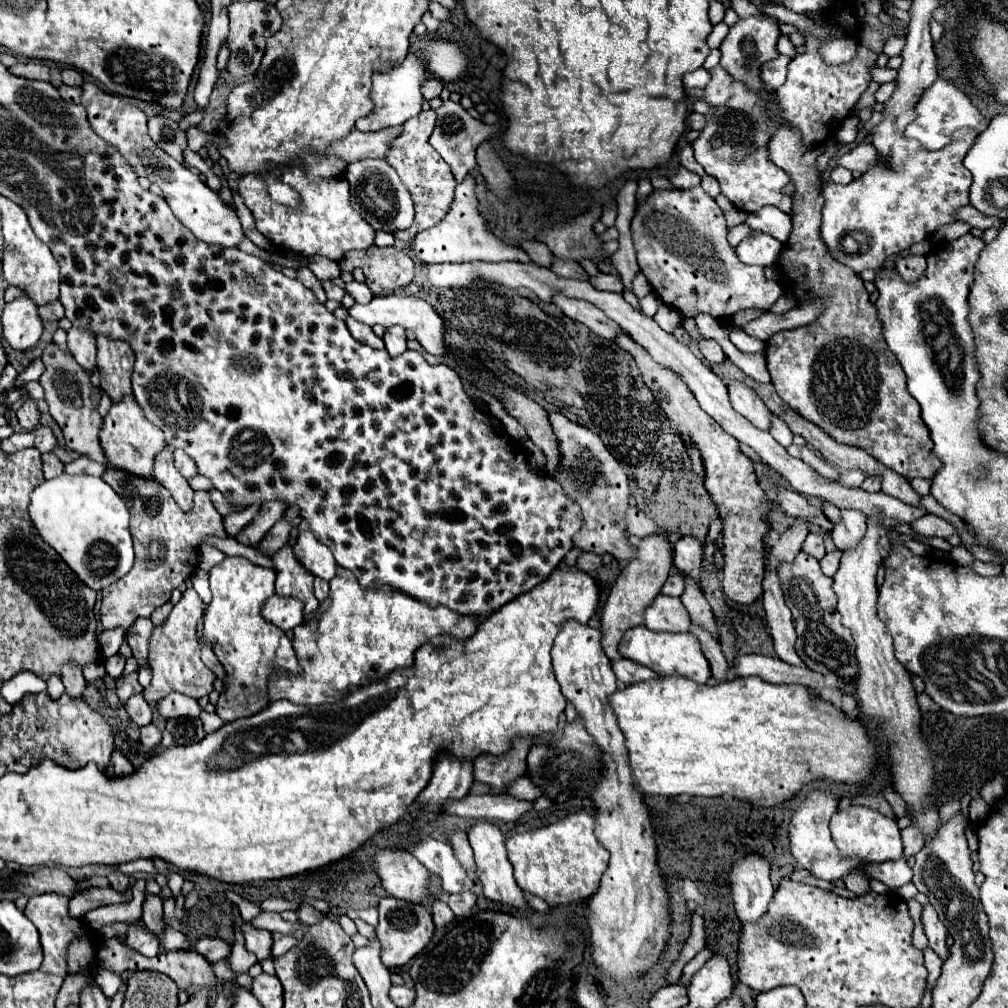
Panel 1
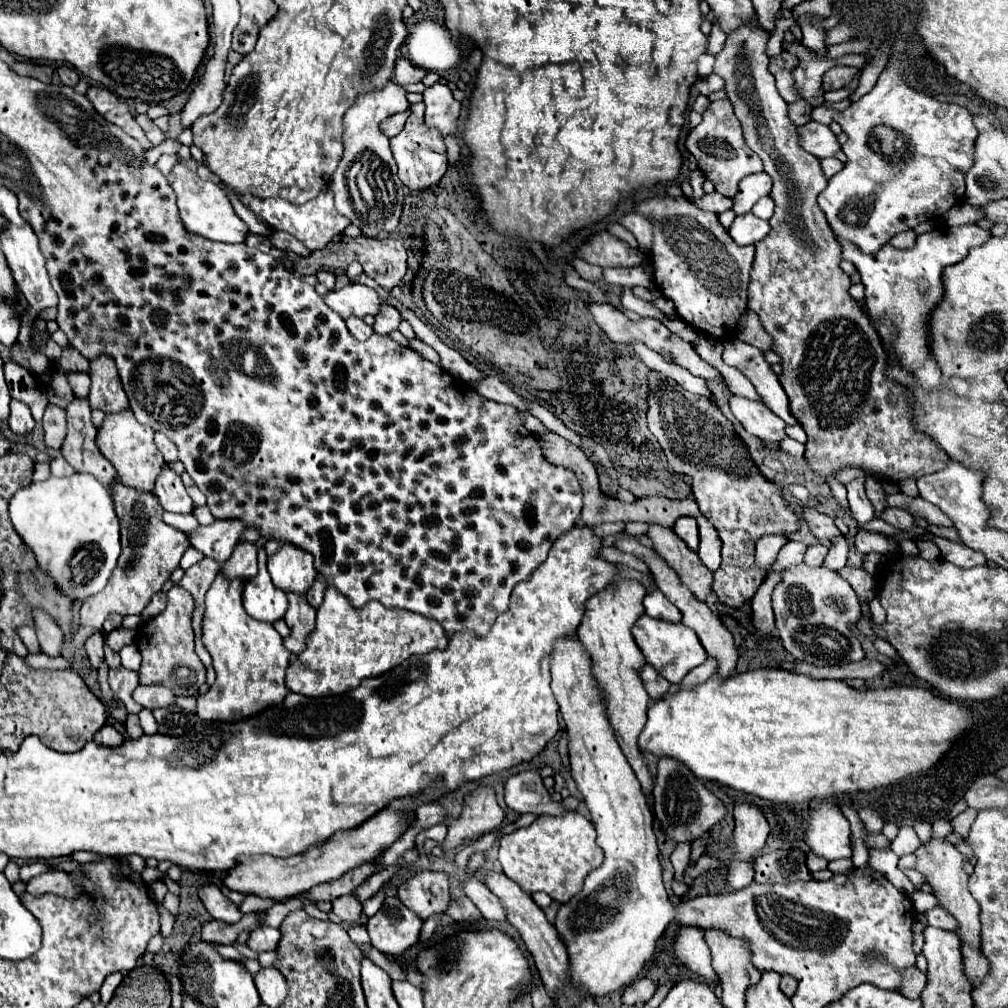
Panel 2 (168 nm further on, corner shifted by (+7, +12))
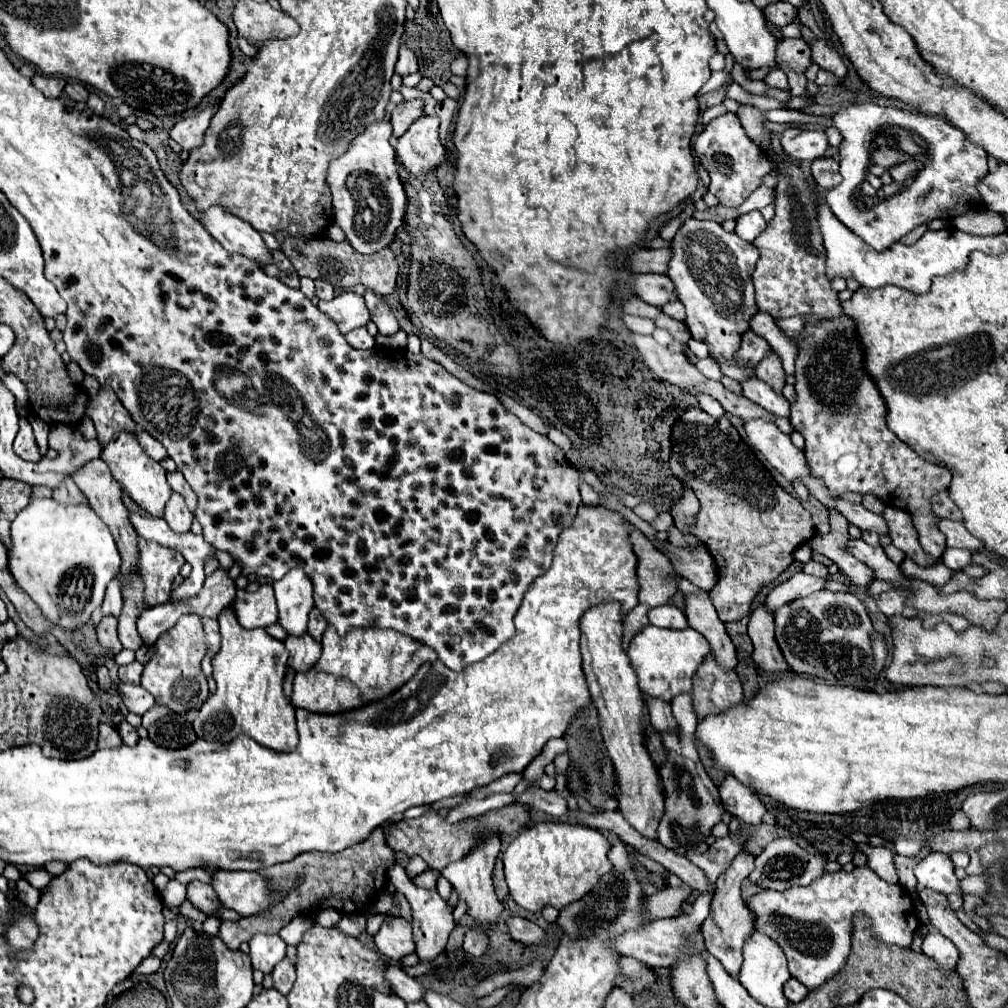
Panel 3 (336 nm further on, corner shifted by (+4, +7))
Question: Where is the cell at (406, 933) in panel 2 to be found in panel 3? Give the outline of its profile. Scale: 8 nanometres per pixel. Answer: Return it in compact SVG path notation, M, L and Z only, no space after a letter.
M387 915L379 933L373 939L375 939L375 945L377 945L379 953L385 955L391 961L399 961L405 955L415 951L411 923L405 921L403 917Z

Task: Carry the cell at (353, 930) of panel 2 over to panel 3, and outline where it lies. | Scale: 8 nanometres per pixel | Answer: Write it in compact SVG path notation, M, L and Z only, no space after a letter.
M387 963L385 971L383 971L383 977L385 977L387 983L391 985L391 991L393 991L397 997L401 997L403 1001L423 999L423 987L421 987L413 977L409 977L399 965Z

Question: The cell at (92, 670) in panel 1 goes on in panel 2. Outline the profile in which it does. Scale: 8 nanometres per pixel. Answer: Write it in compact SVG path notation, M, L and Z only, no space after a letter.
M116 482L112 486L112 498L114 498L118 520L120 520L122 554L118 558L118 566L114 568L106 588L98 592L96 596L90 596L80 608L80 626L76 628L76 634L74 634L74 646L78 648L84 646L88 636L102 630L102 624L110 614L114 612L122 616L142 614L150 598L162 590L166 580L170 580L172 570L178 568L178 562L184 550L190 546L184 532L172 526L166 526L162 522L164 510L160 508L158 498L154 494L138 492Z

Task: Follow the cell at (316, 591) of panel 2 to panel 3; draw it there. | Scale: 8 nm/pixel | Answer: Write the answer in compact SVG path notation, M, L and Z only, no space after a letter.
M313 609L313 611L309 613L309 633L311 633L315 639L321 639L325 627L327 627L325 617L321 615L319 609Z

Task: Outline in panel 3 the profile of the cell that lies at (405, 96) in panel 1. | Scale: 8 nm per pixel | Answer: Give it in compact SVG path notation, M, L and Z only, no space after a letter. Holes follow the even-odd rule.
M385 115L379 121L373 121L363 133L359 133L349 151L343 153L341 157L337 157L333 163L329 163L329 189L331 189L331 197L333 197L333 221L345 231L347 241L353 243L353 247L361 253L377 253L379 249L387 247L397 229L403 225L403 215L405 215L405 207L407 207L407 197L403 191L403 185L399 181L399 173L397 173L397 163L395 163L395 151L389 143L393 135L393 127L391 127L391 119L389 115ZM359 179L367 179L365 185L373 187L373 195L381 195L381 203L387 203L387 215L369 215L369 221L365 221L363 217L367 215L359 215L361 209L361 201L357 201L357 197L353 195L353 185L361 185Z

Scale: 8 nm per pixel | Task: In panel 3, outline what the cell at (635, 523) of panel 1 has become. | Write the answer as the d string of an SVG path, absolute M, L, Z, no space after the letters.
M707 591L685 595L685 615L689 627L697 629L709 641L717 661L727 669L735 669L735 645L731 643L723 621L717 617L717 609Z

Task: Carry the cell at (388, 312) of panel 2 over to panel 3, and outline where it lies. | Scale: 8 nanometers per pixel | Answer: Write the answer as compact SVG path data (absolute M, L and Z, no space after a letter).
M365 289L363 297L371 311L371 321L379 329L379 335L395 335L399 331L399 323L397 323L393 311L389 309L389 305L385 303L385 299L381 295L375 295L371 289Z

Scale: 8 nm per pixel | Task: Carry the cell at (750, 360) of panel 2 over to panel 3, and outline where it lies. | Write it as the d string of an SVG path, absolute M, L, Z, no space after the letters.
M747 331L743 335L743 341L741 341L741 349L737 351L737 357L735 361L741 365L741 367L755 367L759 365L759 361L763 357L767 357L767 353L771 351L769 343L765 339L761 339L759 335L755 335L753 331Z

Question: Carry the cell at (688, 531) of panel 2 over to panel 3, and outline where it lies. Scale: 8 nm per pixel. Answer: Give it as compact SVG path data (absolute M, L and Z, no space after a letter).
M685 489L681 501L671 509L671 515L673 515L673 519L675 519L675 525L677 525L677 529L679 529L683 535L687 535L687 533L691 531L697 513L699 513L699 501L697 501L697 497L693 495L691 489Z

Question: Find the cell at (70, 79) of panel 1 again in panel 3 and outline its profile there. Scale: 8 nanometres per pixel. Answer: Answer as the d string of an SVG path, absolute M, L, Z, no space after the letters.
M69 81L69 83L65 85L65 95L71 97L71 99L77 99L77 101L87 101L89 91L87 91L87 87L81 85L79 81Z

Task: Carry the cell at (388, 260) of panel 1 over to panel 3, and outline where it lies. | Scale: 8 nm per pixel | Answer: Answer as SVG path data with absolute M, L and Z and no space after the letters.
M287 237L285 243L281 245L281 251L293 263L299 277L325 279L341 289L363 285L383 297L391 295L395 291L395 283L397 283L397 275L399 275L399 261L397 261L397 255L389 247L381 249L373 255L363 255L363 253L355 251L353 245L347 241L337 243L337 241L331 241L329 237L325 237L325 239L321 239L321 243L301 245L301 243L297 243L297 239Z

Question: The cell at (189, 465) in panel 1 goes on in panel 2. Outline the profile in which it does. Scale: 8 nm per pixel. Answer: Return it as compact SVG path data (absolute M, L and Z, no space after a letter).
M156 432L154 434L154 444L158 446L158 450L162 452L162 456L164 456L164 460L166 462L172 462L172 460L178 460L178 456L176 456L176 448L174 448L174 444L164 436L164 434L160 434L160 432Z

